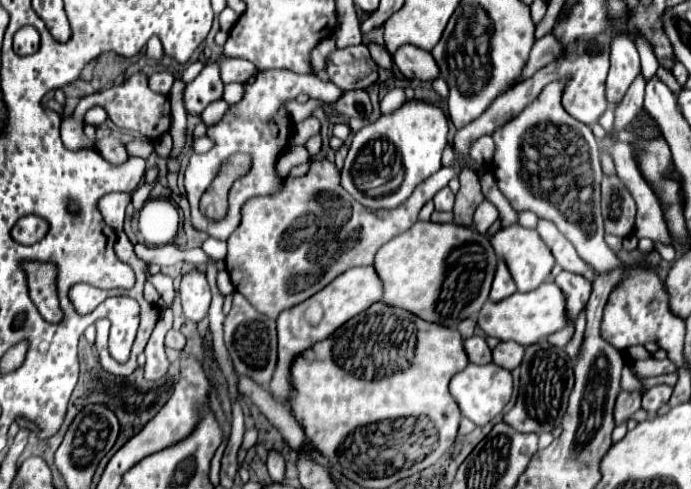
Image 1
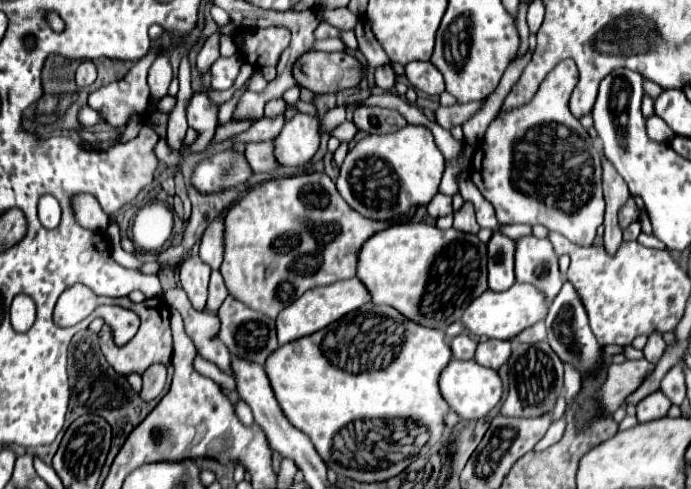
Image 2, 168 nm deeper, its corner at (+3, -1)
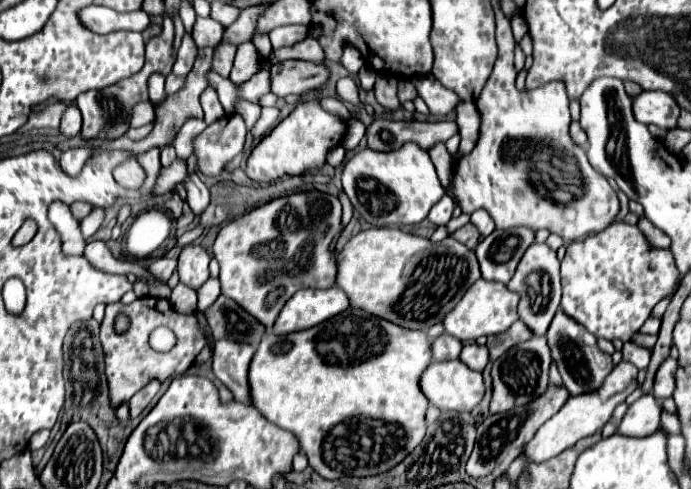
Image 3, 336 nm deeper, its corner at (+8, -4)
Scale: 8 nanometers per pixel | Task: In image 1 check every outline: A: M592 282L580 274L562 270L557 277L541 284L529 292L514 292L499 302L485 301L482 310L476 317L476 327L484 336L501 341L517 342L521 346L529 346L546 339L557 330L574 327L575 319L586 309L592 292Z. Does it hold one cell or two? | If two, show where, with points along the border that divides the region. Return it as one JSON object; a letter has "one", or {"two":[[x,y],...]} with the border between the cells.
{"A":{"two":[[553,279],[564,295],[567,324]]}}

